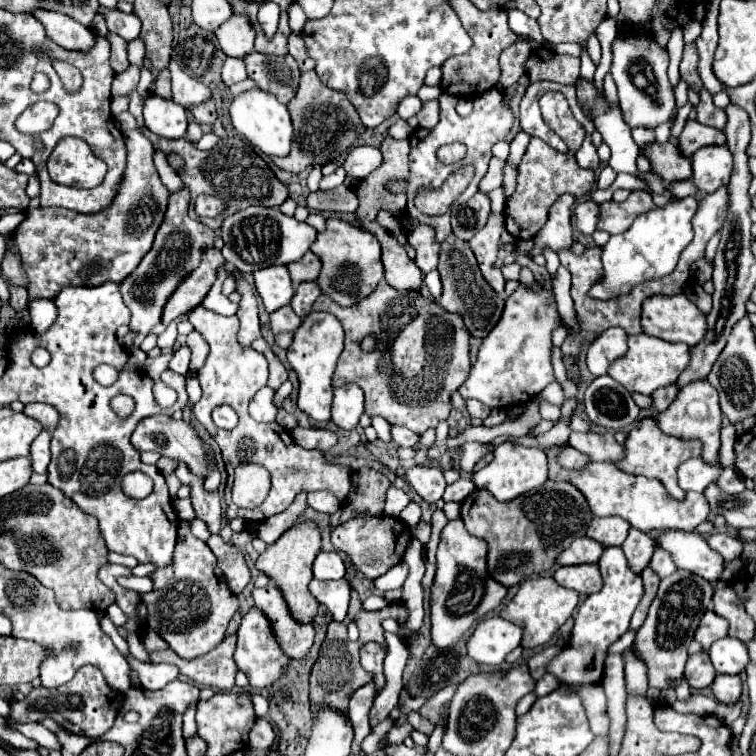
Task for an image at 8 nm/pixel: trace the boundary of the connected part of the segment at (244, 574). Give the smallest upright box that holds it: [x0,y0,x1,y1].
[207,536,251,595]

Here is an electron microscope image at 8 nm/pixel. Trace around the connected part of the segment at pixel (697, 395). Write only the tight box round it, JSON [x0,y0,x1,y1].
[655,378,721,462]

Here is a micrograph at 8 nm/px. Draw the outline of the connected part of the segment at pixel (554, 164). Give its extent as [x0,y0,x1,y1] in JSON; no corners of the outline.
[505,138,595,240]

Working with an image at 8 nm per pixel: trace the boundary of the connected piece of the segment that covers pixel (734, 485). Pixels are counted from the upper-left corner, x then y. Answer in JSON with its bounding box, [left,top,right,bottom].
[717,468,745,494]

